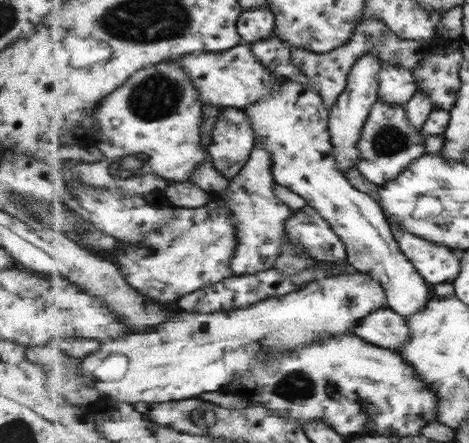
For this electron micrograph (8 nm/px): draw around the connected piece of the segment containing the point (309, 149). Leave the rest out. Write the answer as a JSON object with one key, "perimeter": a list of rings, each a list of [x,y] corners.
{"perimeter":[[[283,82],[279,92],[250,104],[244,111],[250,118],[257,144],[260,142],[271,152],[275,182],[300,194],[319,211],[345,243],[349,265],[369,273],[386,288],[390,309],[404,317],[423,310],[434,297],[432,285],[401,250],[381,203],[357,190],[337,166],[330,135],[330,110],[322,96],[301,82]]]}

